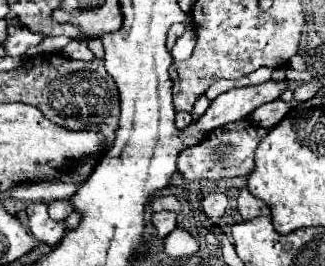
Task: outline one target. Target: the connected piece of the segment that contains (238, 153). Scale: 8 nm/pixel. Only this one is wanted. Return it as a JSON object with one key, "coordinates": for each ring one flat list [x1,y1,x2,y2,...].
{"coordinates":[[245,119,227,123,227,125,211,131,211,135,207,135,207,139,203,143,183,151,183,155,179,155,179,159,177,159,177,169,185,175,185,179,225,179,225,177,249,175,251,167,255,167,253,153,261,139,263,139,263,131,255,129]]}

